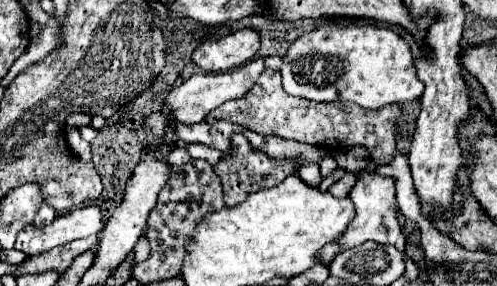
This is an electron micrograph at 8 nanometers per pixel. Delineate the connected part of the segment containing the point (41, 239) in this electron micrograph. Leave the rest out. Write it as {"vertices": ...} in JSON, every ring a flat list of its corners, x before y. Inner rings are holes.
{"vertices":[[86,205,66,215,58,215,52,225,44,229,36,229,34,225,24,227,18,233,16,249,24,251,26,255,40,255,58,245,70,243,74,239,98,235,104,227,104,215,100,205]]}

